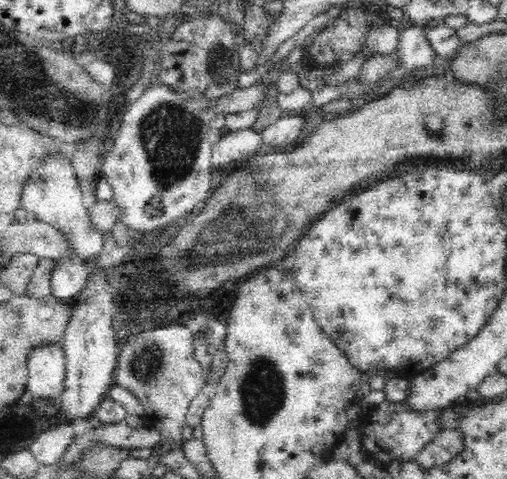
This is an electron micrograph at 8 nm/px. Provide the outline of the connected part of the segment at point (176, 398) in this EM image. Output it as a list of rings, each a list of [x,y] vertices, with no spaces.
[[[168,326],[156,328],[149,331],[134,332],[129,335],[120,348],[118,359],[116,360],[115,380],[113,385],[122,386],[135,395],[144,406],[146,419],[150,420],[148,426],[159,429],[160,438],[173,440],[172,448],[182,446],[182,430],[186,424],[187,408],[192,404],[192,400],[201,389],[207,384],[206,376],[201,369],[201,363],[194,355],[194,338],[192,330],[188,326]]]

